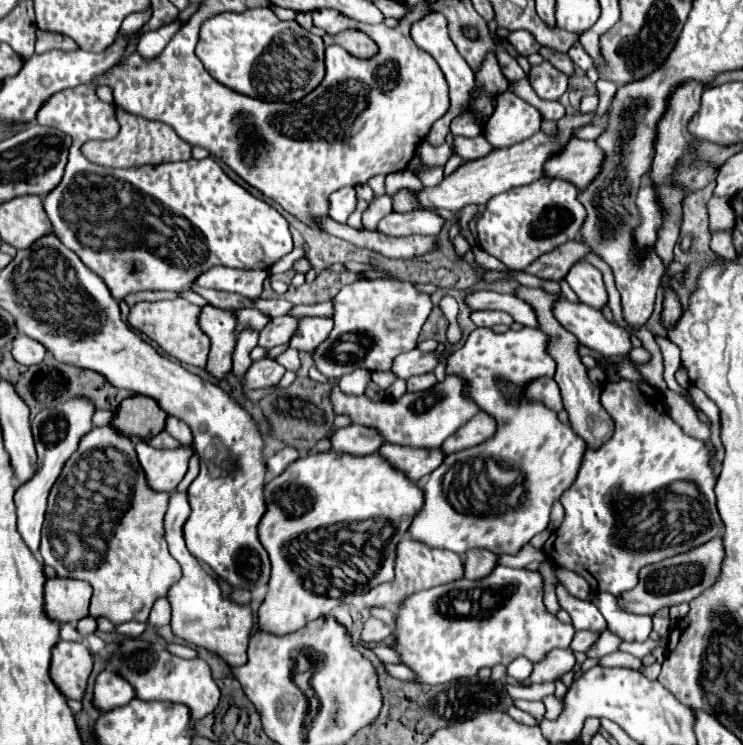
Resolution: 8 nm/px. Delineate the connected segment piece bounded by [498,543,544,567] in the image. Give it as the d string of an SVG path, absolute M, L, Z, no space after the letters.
M526 543L516 555L498 555L498 565L506 567L526 567L532 561L542 561L544 553L540 549L534 549L530 543Z

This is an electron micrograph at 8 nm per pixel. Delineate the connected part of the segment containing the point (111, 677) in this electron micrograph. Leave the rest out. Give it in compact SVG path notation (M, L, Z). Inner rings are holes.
M104 669L94 683L92 705L98 711L112 711L112 707L122 707L134 699L134 689L118 673Z

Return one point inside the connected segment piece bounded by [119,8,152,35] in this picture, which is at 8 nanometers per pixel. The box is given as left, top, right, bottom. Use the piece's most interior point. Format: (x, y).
(132, 23)

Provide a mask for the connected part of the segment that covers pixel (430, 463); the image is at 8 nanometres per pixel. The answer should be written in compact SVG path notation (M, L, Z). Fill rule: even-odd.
M384 443L378 449L378 453L414 483L418 483L422 477L432 473L444 459L440 449L428 451L428 449L414 449L414 447L402 447L392 443Z

